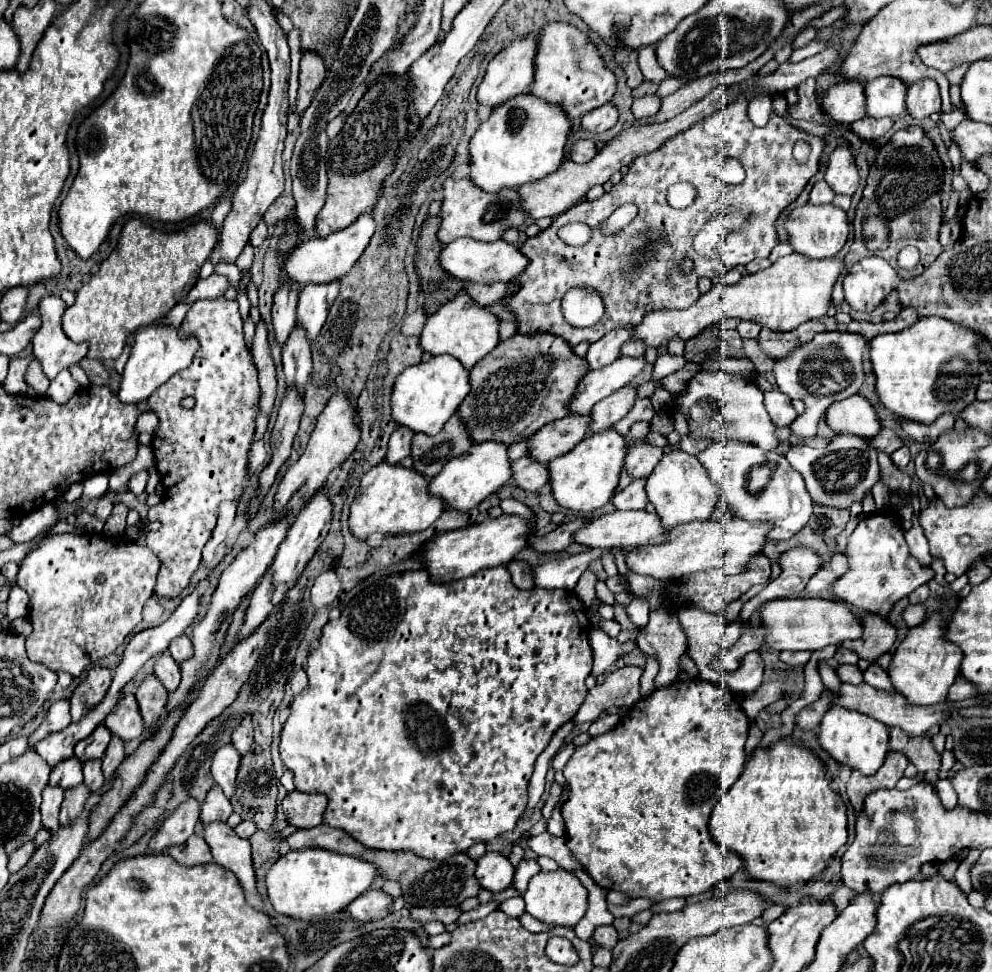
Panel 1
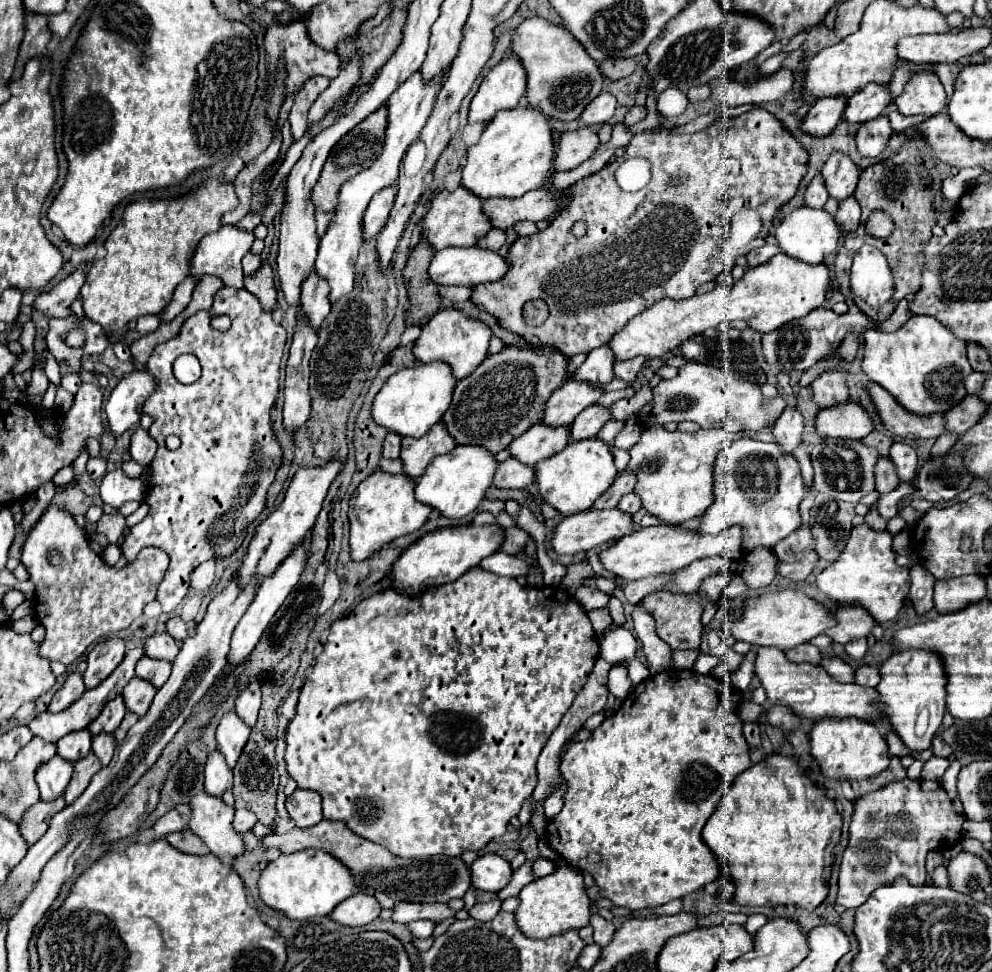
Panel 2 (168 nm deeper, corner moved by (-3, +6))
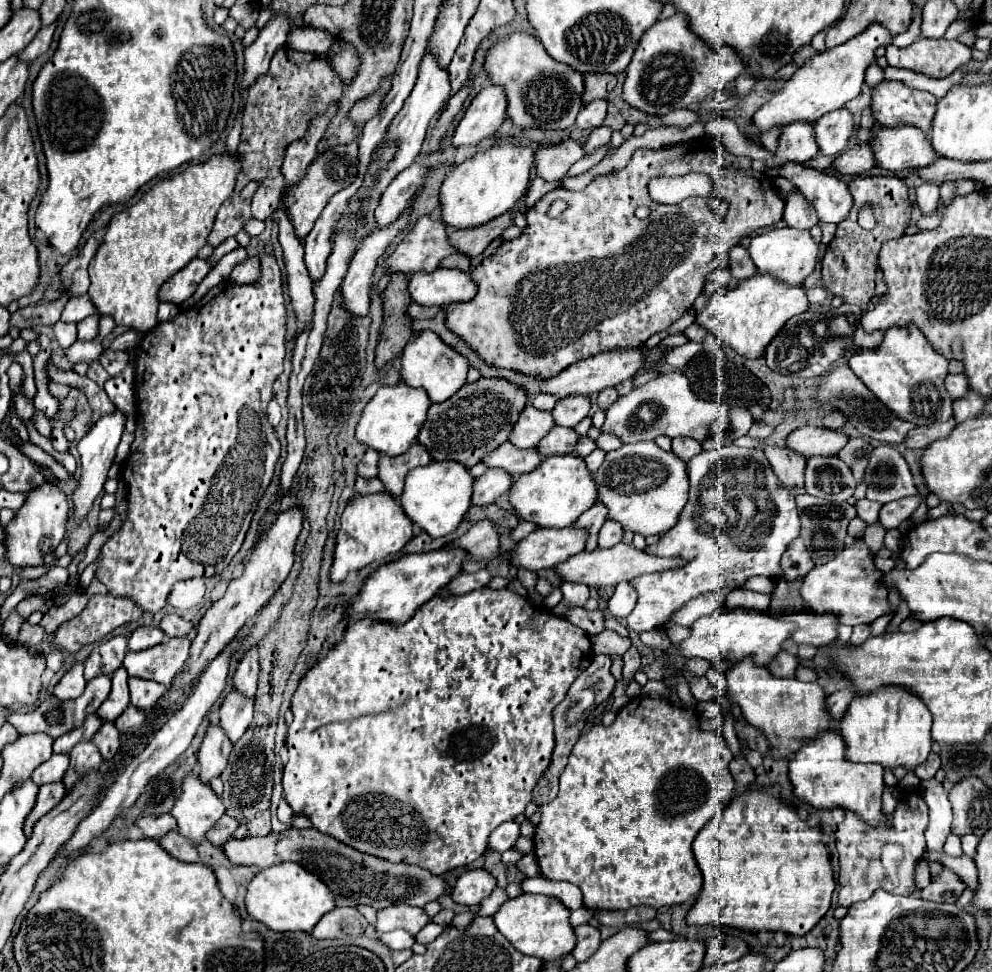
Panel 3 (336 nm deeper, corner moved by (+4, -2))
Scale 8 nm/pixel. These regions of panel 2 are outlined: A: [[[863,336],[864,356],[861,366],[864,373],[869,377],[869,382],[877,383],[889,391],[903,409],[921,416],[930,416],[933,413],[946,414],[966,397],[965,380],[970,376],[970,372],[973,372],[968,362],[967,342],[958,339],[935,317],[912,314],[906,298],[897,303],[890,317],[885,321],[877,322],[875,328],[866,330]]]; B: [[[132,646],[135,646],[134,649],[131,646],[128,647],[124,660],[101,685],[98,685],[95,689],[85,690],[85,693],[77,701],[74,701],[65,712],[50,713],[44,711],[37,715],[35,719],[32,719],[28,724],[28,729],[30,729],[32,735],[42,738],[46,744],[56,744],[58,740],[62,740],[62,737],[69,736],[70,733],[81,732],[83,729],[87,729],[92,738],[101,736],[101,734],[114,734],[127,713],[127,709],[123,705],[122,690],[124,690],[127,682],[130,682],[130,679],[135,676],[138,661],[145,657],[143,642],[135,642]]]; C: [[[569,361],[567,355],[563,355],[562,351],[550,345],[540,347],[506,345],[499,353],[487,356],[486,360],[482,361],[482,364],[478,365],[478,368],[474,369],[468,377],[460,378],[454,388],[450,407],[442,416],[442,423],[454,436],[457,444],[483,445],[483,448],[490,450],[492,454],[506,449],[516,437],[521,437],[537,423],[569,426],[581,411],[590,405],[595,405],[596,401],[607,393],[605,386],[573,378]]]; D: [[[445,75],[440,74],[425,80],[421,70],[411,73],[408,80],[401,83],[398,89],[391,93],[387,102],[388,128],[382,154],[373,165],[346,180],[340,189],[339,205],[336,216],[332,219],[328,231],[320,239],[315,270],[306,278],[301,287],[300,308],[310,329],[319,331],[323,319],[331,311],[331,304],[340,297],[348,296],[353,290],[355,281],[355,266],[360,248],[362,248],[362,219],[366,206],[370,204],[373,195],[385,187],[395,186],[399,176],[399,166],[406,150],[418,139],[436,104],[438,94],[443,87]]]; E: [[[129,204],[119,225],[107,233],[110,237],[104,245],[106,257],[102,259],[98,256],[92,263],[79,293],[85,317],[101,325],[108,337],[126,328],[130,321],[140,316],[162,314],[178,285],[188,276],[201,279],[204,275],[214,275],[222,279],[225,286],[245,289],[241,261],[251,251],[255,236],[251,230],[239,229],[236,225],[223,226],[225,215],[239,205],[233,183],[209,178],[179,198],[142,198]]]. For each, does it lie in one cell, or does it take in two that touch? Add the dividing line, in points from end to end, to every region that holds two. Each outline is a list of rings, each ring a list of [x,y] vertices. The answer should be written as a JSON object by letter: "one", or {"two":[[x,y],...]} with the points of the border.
{"A":{"two":[[913,315],[892,331],[877,330],[875,327]]},"B":{"two":[[120,694],[104,706],[99,715],[87,725],[87,728]]},"C":{"two":[[572,377],[553,391],[545,403],[541,421]]},"D":{"two":[[315,270],[326,284],[326,299],[330,304]]},"E":{"two":[[223,227],[207,234],[197,244],[191,260],[191,275]]}}

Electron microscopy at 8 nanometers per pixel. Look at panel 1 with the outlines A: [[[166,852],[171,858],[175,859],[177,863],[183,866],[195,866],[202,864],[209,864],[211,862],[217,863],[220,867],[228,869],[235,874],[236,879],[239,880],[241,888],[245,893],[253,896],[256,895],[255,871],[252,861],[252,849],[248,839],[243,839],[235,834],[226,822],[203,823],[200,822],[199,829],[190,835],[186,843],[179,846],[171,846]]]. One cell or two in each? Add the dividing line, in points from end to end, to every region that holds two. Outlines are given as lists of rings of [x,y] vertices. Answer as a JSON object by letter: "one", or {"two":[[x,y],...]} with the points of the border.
{"A":{"two":[[198,829],[207,845],[214,861]]}}

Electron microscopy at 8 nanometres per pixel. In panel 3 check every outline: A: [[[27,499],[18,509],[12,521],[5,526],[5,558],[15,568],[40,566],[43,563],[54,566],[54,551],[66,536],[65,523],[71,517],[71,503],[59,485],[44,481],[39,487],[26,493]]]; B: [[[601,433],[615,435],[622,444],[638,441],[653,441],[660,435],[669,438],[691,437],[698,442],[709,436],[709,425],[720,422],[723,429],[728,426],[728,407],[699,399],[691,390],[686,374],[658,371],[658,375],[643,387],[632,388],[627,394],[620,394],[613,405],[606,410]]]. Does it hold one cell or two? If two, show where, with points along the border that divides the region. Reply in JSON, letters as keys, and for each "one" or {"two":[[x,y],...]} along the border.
{"A":"one","B":"one"}

